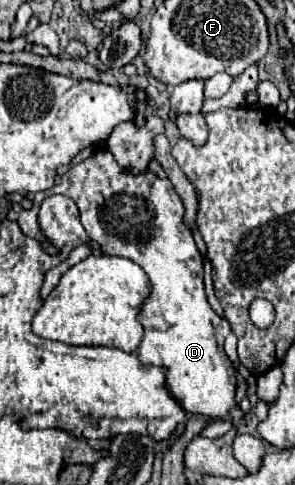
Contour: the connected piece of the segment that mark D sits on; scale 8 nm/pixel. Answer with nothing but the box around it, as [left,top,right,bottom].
[19,149,235,417]

